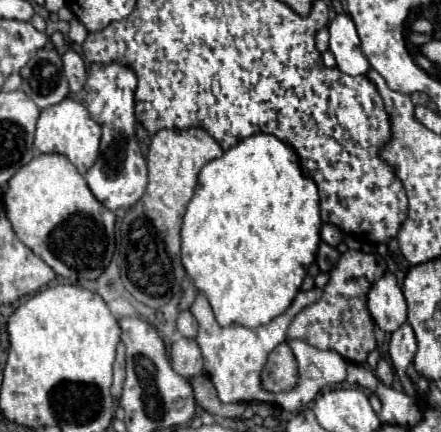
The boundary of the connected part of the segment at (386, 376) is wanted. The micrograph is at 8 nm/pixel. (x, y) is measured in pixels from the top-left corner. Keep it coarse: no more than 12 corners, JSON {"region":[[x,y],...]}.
{"region":[[378,361],[376,377],[390,387],[394,379],[392,367],[384,361]]}

